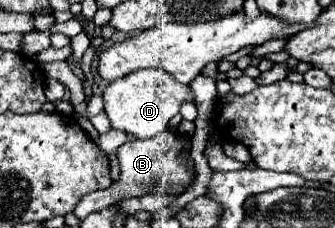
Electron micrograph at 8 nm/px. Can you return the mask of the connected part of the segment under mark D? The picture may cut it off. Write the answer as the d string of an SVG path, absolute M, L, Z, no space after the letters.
M164 68L136 70L136 72L128 74L128 76L122 76L120 80L114 80L112 84L108 84L108 86L104 88L102 98L104 98L104 112L106 112L106 116L108 116L110 124L112 124L112 128L124 130L124 132L128 132L128 134L132 134L132 136L136 136L136 138L140 138L140 140L142 140L142 138L156 136L158 132L166 130L166 126L168 126L170 120L180 112L180 106L182 106L186 100L190 100L190 102L196 104L192 88L190 88L188 84L180 84L180 82L178 82L170 72L166 72Z

